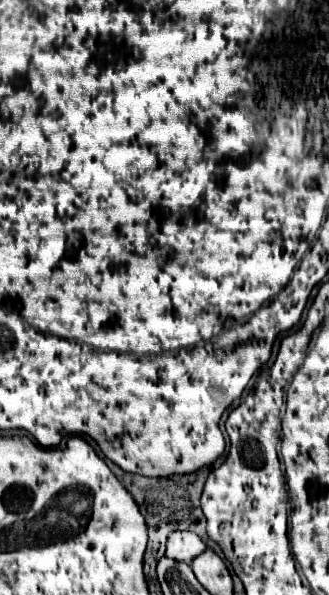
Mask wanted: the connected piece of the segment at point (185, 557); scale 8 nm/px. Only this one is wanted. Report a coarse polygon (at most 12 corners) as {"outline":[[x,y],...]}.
{"outline":[[172,532],[166,556],[190,564],[206,544],[194,532]]}

